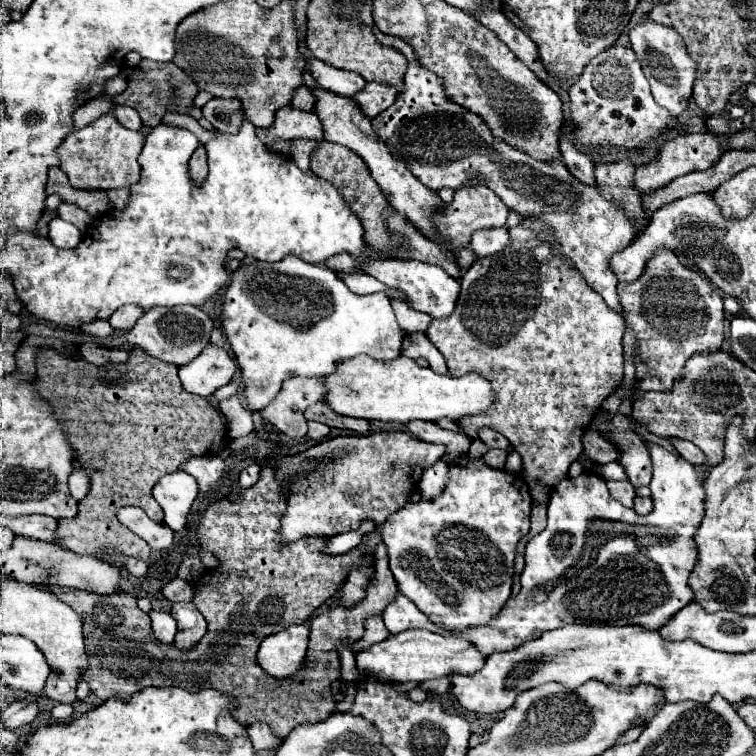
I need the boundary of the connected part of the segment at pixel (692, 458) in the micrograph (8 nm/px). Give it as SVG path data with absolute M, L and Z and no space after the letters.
M687 442L683 446L683 450L679 450L683 454L683 458L691 464L705 464L705 454L701 452L701 448L697 448L693 442Z

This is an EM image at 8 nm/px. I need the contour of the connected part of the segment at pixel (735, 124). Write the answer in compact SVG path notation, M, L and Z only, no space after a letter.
M745 112L745 116L739 120L729 120L725 114L721 114L721 116L711 116L707 128L715 134L729 134L729 130L745 130L751 122L753 122L751 112Z

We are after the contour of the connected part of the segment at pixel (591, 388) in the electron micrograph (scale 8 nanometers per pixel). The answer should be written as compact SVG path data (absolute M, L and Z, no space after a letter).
M523 220L519 226L511 228L509 232L511 232L511 244L507 248L503 248L497 254L475 260L475 264L463 274L461 294L459 294L457 308L455 308L453 316L449 320L433 320L427 330L427 336L437 346L437 350L443 354L451 376L463 376L469 372L477 372L479 376L485 376L485 380L489 380L493 384L495 402L493 402L491 412L483 412L481 416L469 416L469 420L461 420L459 432L471 440L477 438L477 430L483 426L501 432L511 442L513 450L517 450L521 454L523 474L529 480L527 484L541 484L541 486L553 488L559 484L559 480L567 478L567 470L569 470L571 462L575 462L577 456L583 452L581 436L587 430L587 426L593 422L593 414L597 414L601 410L605 396L609 396L609 392L615 392L615 388L621 382L621 376L623 376L623 356L621 356L623 344L621 344L621 340L623 340L623 332L625 332L625 320L619 312L609 310L605 300L601 300L601 296L597 292L593 292L589 288L589 284L585 284L585 280L581 280L577 268L573 268L573 264L569 264L561 256L561 248L557 248L557 238L553 236L553 232L549 232L549 228L545 228L545 224L541 224L541 220Z

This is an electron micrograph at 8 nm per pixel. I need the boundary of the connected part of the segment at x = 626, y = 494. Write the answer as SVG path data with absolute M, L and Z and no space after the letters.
M609 480L607 488L611 492L611 496L615 500L619 500L623 506L631 508L633 506L633 498L635 498L635 488L625 480L625 482L617 482L617 480Z

